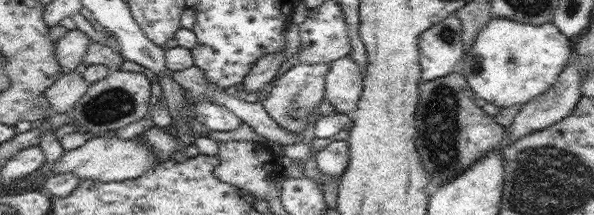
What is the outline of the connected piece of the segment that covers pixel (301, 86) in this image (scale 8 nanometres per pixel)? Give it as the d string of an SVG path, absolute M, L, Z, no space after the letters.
M321 62L318 64L298 63L274 81L270 94L265 96L261 103L266 112L282 127L290 132L304 132L308 117L318 112L318 105L325 98L326 75L331 64Z

